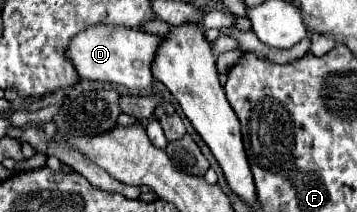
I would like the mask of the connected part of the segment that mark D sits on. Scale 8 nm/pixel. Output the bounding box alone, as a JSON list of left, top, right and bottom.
[65,25,161,89]

